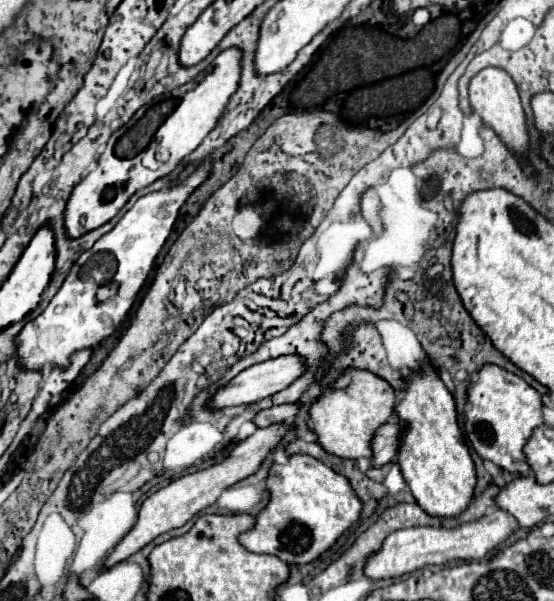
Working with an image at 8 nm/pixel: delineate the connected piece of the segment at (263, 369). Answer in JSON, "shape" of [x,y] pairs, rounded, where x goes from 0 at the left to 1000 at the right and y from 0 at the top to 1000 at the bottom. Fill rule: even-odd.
{"shape":[[[509,589],[502,596],[487,596],[480,602],[469,602],[469,606],[458,606],[444,616],[437,616],[415,639],[408,639],[404,646],[397,646],[386,662],[379,666],[379,676],[390,679],[390,682],[401,682],[401,679],[419,679],[419,676],[430,676],[430,672],[451,672],[451,669],[466,669],[480,659],[491,659],[505,649],[513,649],[516,642],[523,642],[534,629],[542,629],[545,622],[552,619],[552,606],[549,606],[549,596],[538,592],[538,589]]]}

